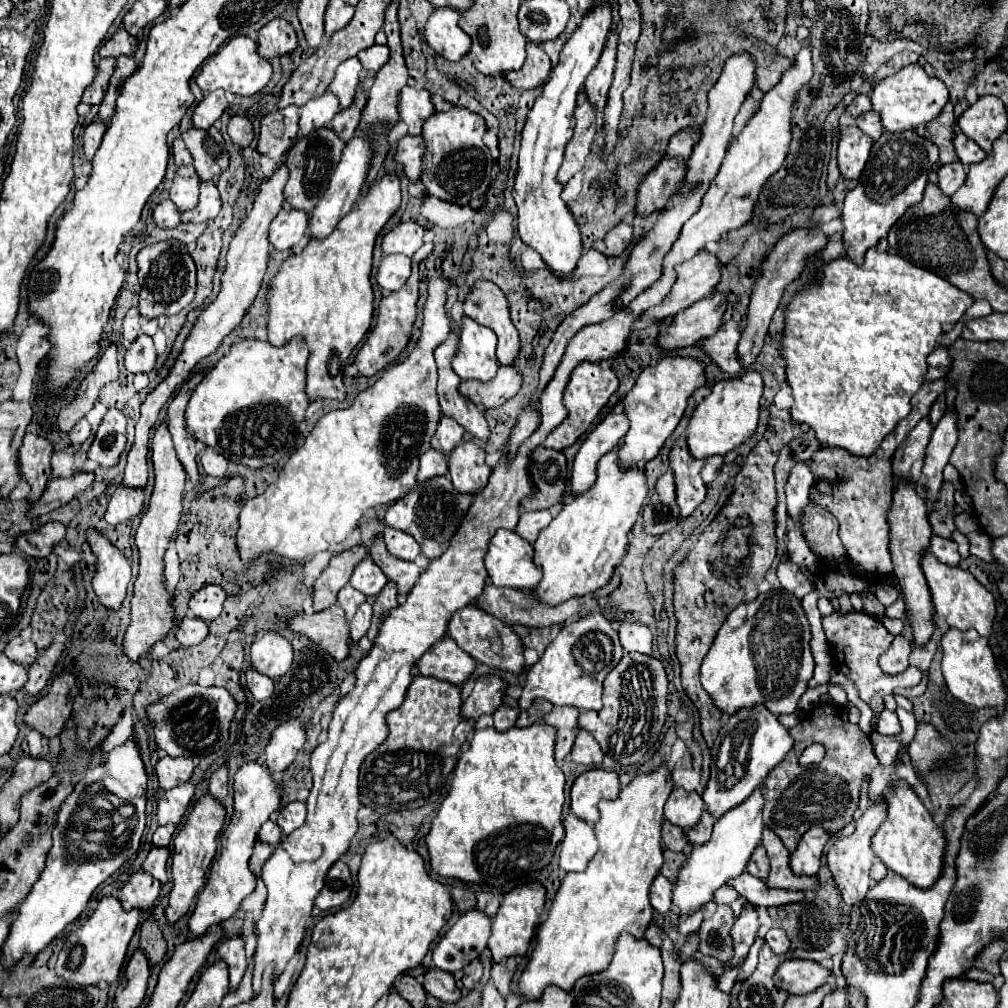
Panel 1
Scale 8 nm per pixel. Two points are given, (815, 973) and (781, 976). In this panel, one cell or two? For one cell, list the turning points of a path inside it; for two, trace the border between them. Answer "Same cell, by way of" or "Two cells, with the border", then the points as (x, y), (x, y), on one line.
Same cell, by way of (800, 964)

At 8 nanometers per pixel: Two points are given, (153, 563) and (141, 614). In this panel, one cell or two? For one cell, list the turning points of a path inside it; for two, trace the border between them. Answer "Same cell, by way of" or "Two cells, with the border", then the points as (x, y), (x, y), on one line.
Same cell, by way of (154, 589)

